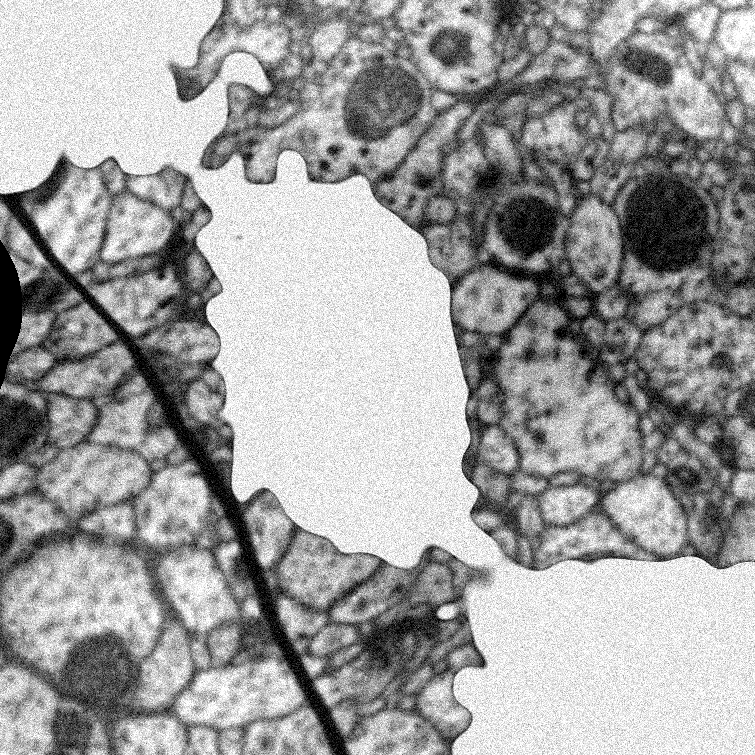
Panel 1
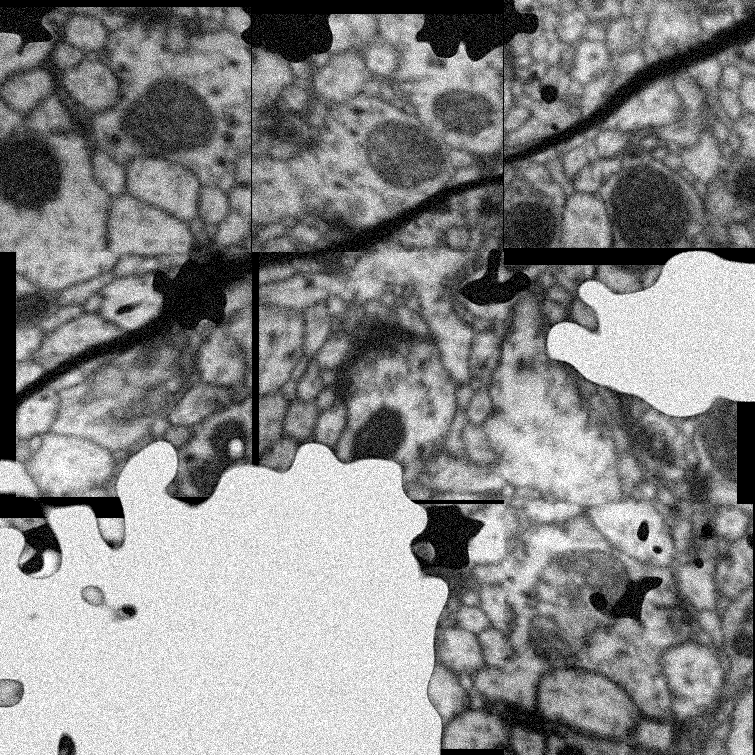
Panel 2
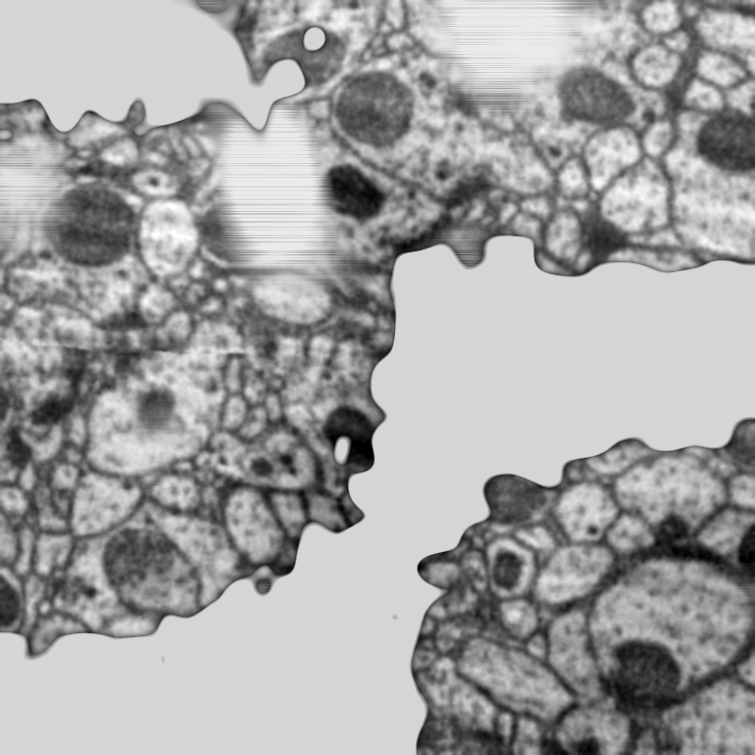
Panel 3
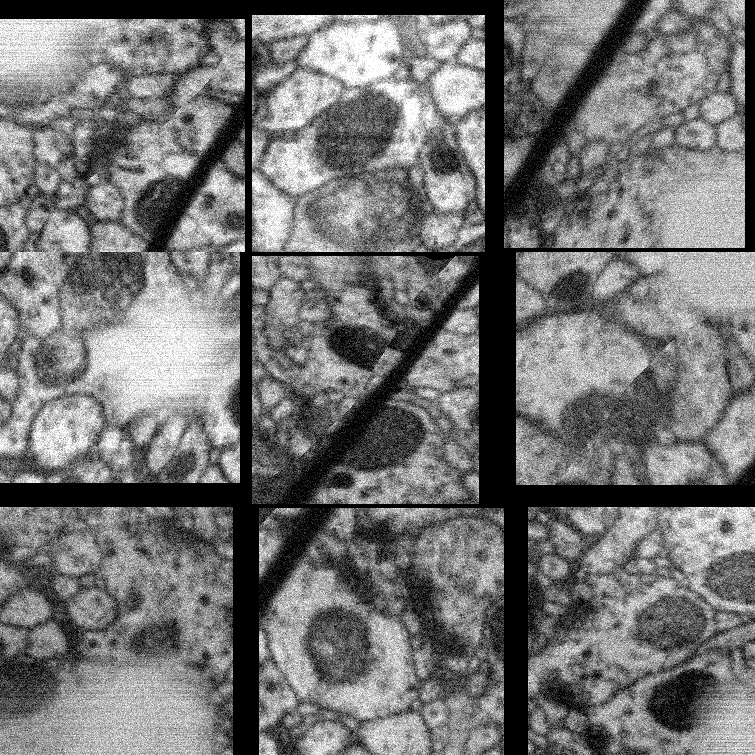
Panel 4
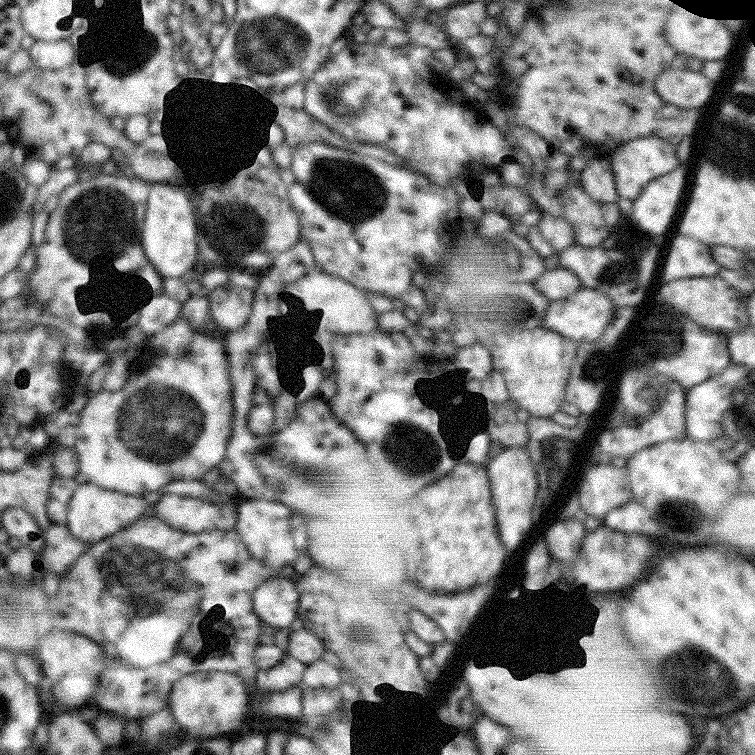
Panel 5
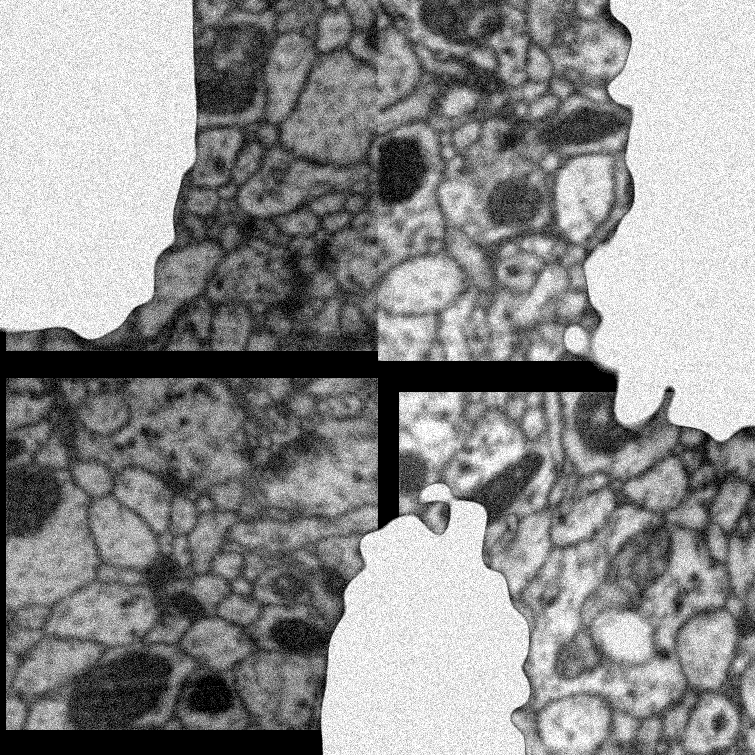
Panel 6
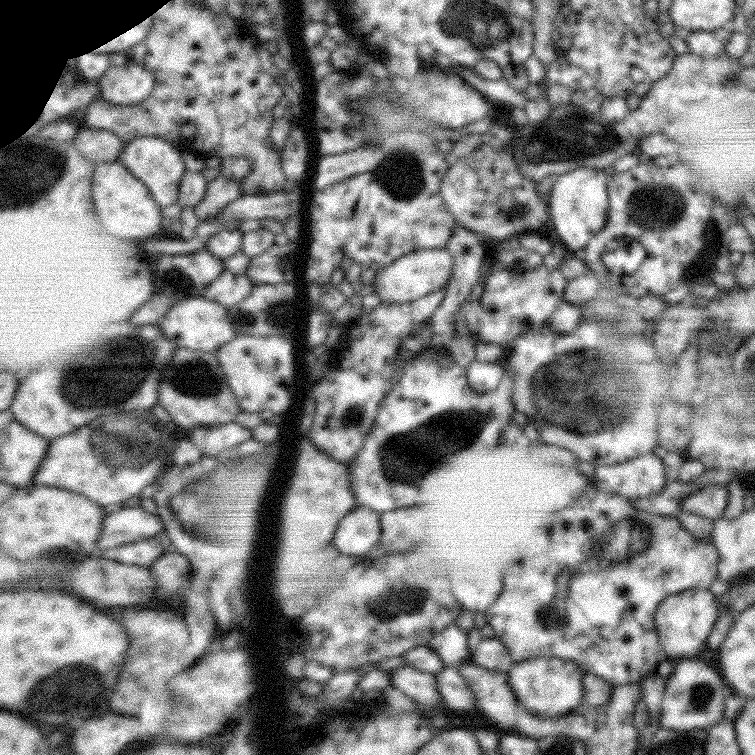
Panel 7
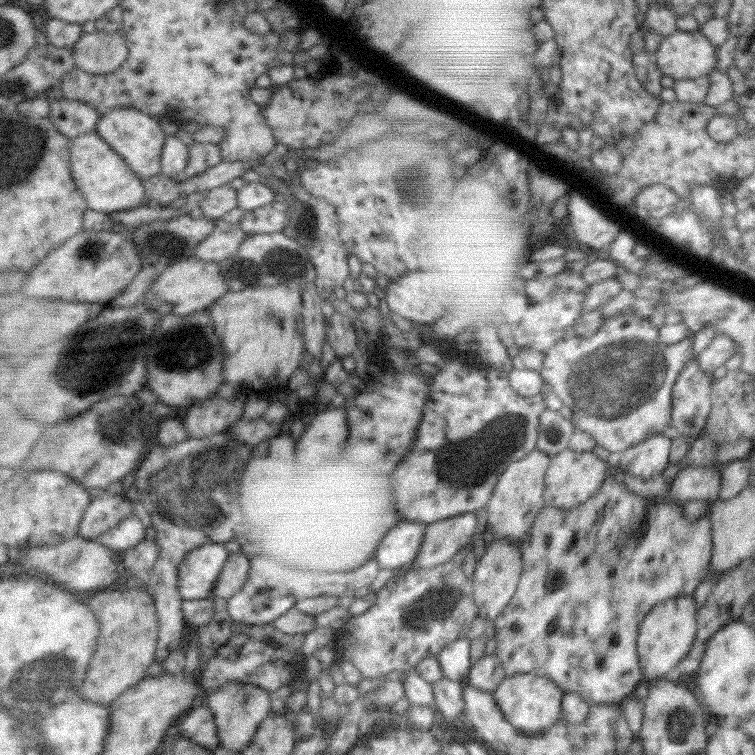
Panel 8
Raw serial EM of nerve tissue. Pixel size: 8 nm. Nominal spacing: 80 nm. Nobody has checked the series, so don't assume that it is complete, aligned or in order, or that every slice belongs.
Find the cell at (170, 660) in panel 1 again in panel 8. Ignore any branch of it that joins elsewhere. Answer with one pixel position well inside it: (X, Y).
(129, 640)

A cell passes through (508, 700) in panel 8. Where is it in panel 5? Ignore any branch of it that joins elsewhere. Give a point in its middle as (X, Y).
(211, 702)

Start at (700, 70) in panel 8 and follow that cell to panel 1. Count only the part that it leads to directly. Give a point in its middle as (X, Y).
(748, 36)

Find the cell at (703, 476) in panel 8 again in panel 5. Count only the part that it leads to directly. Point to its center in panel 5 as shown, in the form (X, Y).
(14, 520)

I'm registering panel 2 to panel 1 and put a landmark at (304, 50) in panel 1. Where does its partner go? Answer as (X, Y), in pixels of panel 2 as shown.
(313, 92)

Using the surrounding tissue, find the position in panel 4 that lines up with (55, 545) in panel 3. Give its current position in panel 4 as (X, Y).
(191, 256)

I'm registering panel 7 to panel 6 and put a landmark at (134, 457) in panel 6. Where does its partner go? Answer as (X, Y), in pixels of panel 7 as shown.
(156, 130)

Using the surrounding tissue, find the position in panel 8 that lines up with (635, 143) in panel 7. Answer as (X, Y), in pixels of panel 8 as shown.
(633, 196)

